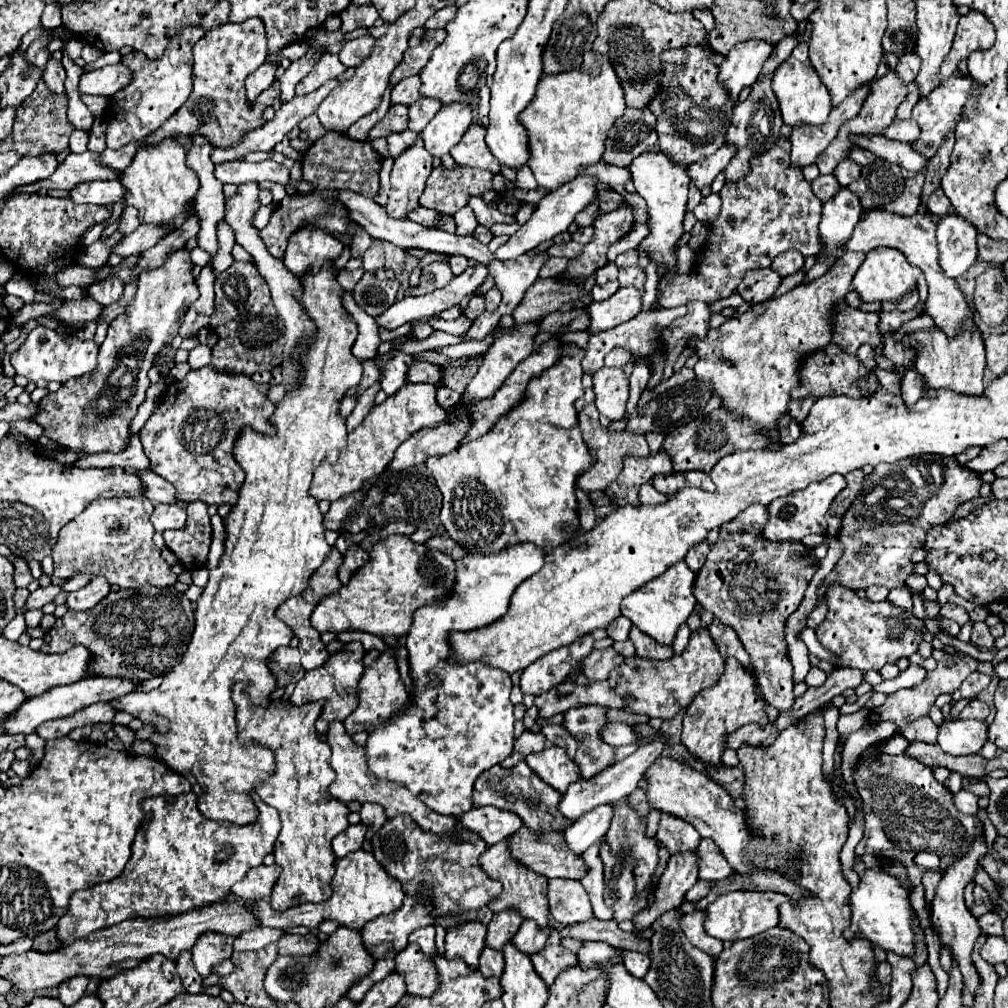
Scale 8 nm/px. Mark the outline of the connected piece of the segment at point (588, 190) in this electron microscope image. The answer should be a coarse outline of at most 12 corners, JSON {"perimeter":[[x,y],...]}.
{"perimeter":[[578,175],[550,191],[498,251],[516,259],[568,229],[596,195]]}

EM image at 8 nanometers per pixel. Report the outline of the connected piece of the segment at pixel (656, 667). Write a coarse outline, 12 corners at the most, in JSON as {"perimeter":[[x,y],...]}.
{"perimeter":[[708,629],[666,661],[626,657],[608,683],[628,711],[672,719],[718,683]]}

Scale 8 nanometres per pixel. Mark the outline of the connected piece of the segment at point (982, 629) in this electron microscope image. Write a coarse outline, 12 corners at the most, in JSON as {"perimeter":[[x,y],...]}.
{"perimeter":[[972,623],[970,643],[992,649],[994,637],[986,623]]}

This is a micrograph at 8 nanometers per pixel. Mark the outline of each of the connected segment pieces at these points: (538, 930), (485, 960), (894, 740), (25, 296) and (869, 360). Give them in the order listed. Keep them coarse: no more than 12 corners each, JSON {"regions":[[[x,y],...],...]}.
{"regions":[[[524,919],[512,943],[532,955],[542,951],[552,925]],[[484,947],[478,969],[482,975],[502,975],[502,951]],[[894,735],[878,749],[888,755],[902,755],[908,741]],[[24,275],[4,285],[8,295],[32,303],[36,295],[32,283]],[[870,345],[858,347],[860,363],[871,371],[878,367]]]}

